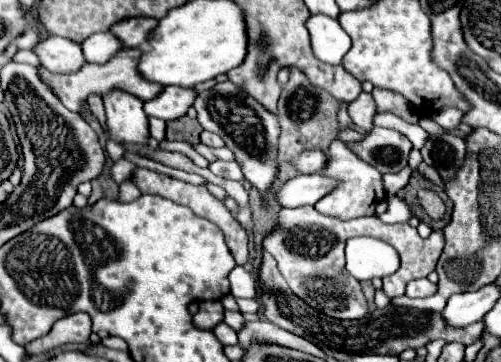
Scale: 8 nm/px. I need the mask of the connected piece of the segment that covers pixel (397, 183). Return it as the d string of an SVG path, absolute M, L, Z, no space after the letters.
M405 166L401 172L397 172L397 174L385 174L383 176L383 184L385 184L385 190L387 190L387 194L397 194L407 182L409 182L409 178L411 178L411 166Z

